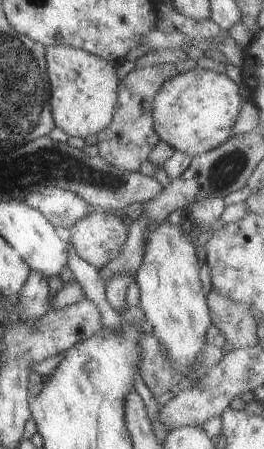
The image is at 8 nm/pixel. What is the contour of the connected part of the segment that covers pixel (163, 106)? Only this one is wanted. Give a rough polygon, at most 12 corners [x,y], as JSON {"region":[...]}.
{"region":[[194,68],[153,104],[162,141],[192,157],[231,138],[243,109],[228,75]]}

